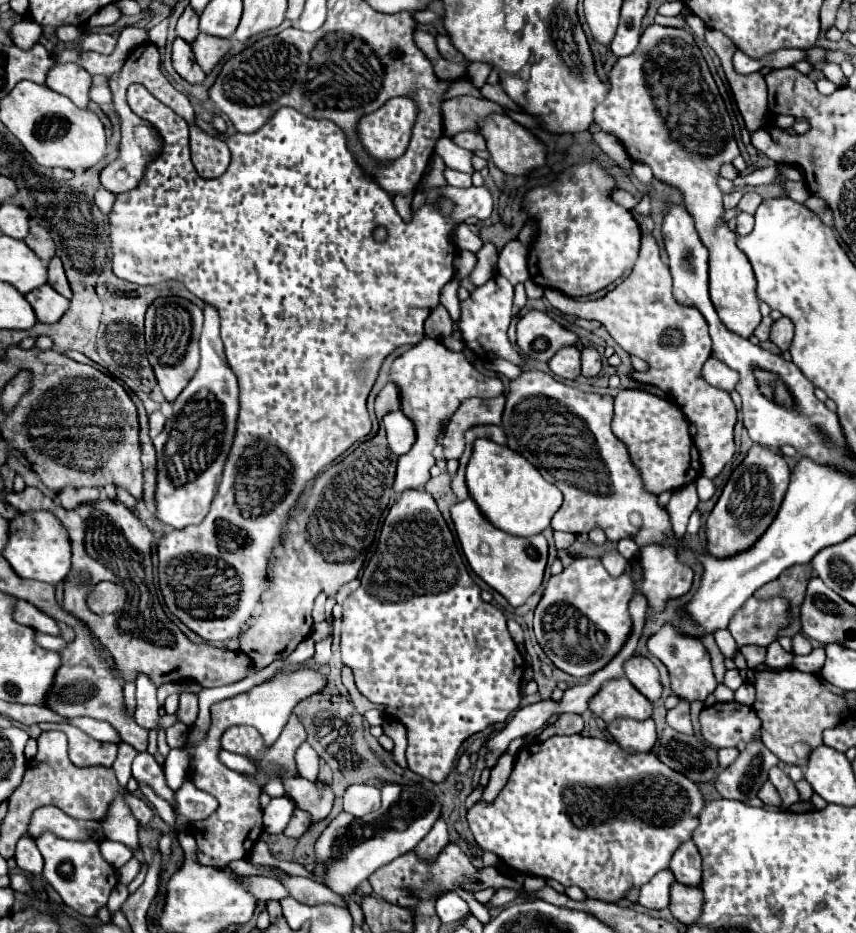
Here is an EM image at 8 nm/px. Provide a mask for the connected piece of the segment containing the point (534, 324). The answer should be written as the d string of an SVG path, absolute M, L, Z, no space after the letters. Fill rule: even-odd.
M527 311L517 323L517 345L525 357L549 361L561 347L575 345L577 333L565 329L543 311Z

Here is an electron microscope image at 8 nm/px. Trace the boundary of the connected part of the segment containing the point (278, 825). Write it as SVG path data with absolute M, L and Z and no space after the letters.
M287 797L271 799L271 803L263 811L265 831L267 833L273 833L273 835L283 833L285 827L287 827L287 823L289 823L289 819L291 819L293 809L295 809L295 805Z

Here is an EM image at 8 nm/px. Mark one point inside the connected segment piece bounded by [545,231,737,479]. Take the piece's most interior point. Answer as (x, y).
(640, 313)

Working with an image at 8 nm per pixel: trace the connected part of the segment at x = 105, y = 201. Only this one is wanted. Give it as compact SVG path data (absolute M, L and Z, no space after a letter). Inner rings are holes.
M99 189L95 193L95 203L105 215L109 215L111 209L113 209L113 203L115 203L115 195L111 191L107 191L107 189Z

